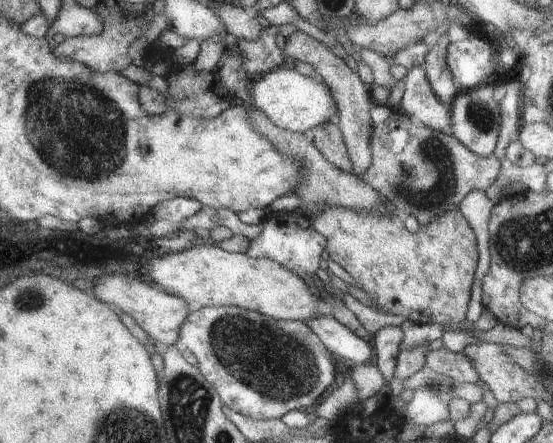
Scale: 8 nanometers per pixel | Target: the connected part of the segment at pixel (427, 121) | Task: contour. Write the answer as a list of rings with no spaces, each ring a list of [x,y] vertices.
[[[418,65],[416,68],[408,70],[407,75],[403,79],[403,85],[405,85],[405,90],[400,103],[409,117],[438,132],[452,131],[452,113],[433,93],[423,67]]]

